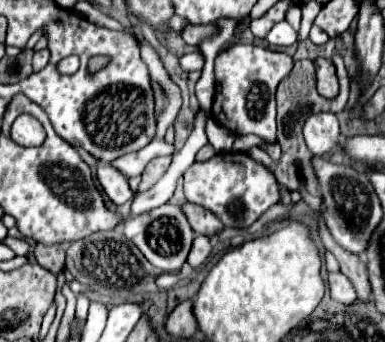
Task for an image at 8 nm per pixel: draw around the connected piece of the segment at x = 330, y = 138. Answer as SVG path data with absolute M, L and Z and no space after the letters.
M329 112L311 114L305 120L303 136L305 136L307 148L315 156L323 156L327 152L335 152L337 146L339 146L339 142L341 142L337 116L335 114L329 114Z

